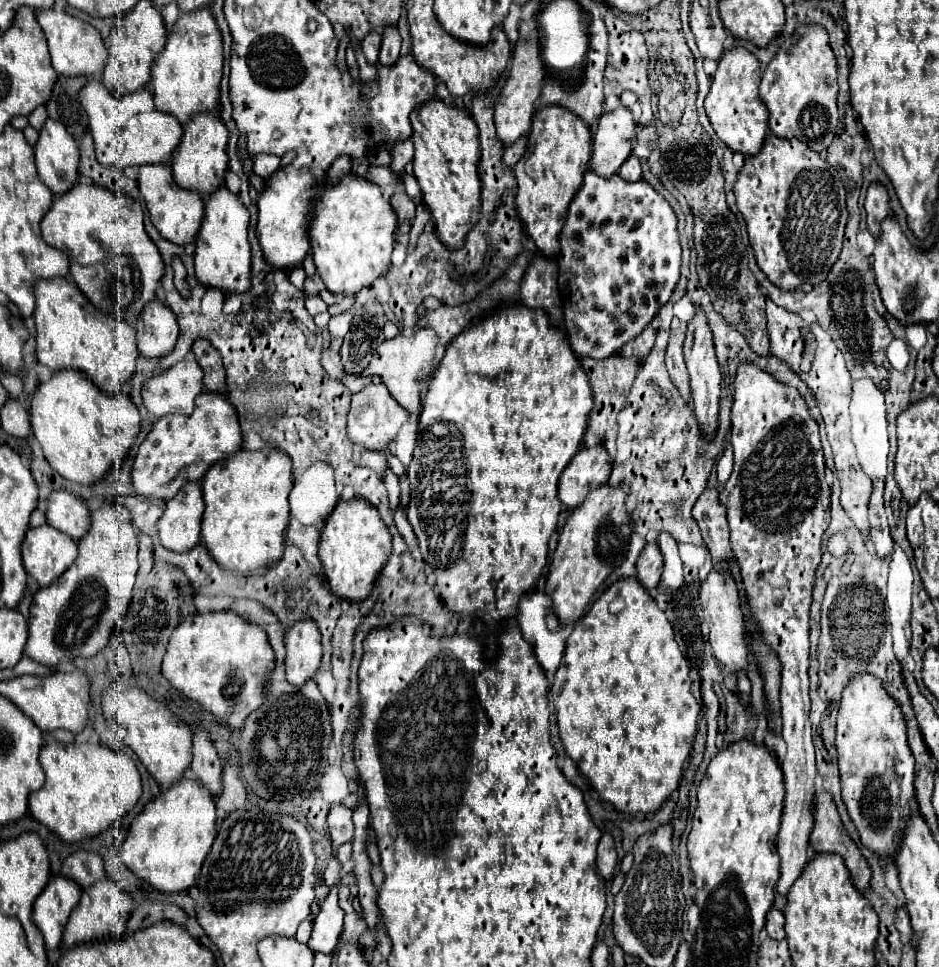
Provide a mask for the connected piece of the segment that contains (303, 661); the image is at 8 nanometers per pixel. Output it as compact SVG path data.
M300 621L286 631L286 677L292 685L302 687L316 677L322 661L320 633L314 621Z

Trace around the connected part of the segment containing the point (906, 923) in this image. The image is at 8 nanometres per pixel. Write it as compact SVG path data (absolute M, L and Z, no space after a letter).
M898 907L898 911L896 911L896 929L898 929L902 935L912 935L908 911L906 911L904 907Z

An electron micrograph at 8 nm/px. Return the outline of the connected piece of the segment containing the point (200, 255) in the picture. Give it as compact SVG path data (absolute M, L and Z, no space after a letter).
M220 187L208 197L204 223L194 253L196 279L204 287L220 289L228 295L246 293L252 287L252 249L248 241L248 223L248 209L240 203L238 195L230 193L226 187Z

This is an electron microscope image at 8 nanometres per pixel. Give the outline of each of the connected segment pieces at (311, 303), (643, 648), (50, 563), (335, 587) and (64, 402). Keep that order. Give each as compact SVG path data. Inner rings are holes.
M306 295L304 297L304 303L306 303L306 309L308 309L308 313L310 315L316 315L316 313L320 313L320 311L326 311L328 307L326 307L326 303L324 301L320 301L320 297L318 295Z
M628 577L628 579L616 581L610 589L606 589L602 593L602 597L592 605L592 609L574 625L574 629L566 641L566 651L564 651L562 663L560 663L560 667L554 675L554 681L552 681L550 701L556 707L558 731L560 731L560 739L562 739L566 753L576 761L582 775L586 775L590 779L592 788L602 800L610 803L616 810L625 814L628 813L632 817L638 813L646 813L646 815L656 813L662 807L662 803L670 797L670 793L674 789L678 789L678 781L682 777L682 765L684 765L686 757L690 755L690 749L694 743L694 731L696 731L696 723L700 717L700 705L690 691L690 665L678 649L672 623L668 621L666 613L658 609L658 605L650 597L650 593L636 579ZM612 605L622 605L622 607L618 611L612 611Z
M50 525L28 529L22 543L24 567L40 587L60 577L74 563L76 555L74 539Z
M364 499L340 501L332 511L330 519L322 529L320 539L320 561L324 567L324 577L332 589L332 593L350 603L364 601L374 587L380 571L384 569L392 549L392 537L380 519L378 511Z
M56 371L50 381L40 383L30 403L30 423L34 437L38 439L42 453L50 467L58 471L64 479L90 485L108 475L110 469L118 467L122 459L128 455L134 439L140 433L140 413L136 405L124 395L106 395L98 387L92 385L90 379L80 375L80 371Z

